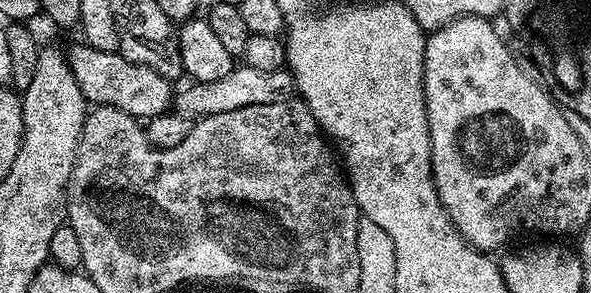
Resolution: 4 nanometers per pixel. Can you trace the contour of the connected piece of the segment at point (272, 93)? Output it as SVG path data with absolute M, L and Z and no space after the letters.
M245 63L231 69L225 79L217 79L213 83L188 84L188 89L183 89L174 94L174 112L198 119L200 117L212 117L221 115L225 111L237 111L237 107L249 107L257 103L277 103L290 98L295 89L295 78L286 68L277 71L257 71L257 67L249 67Z

